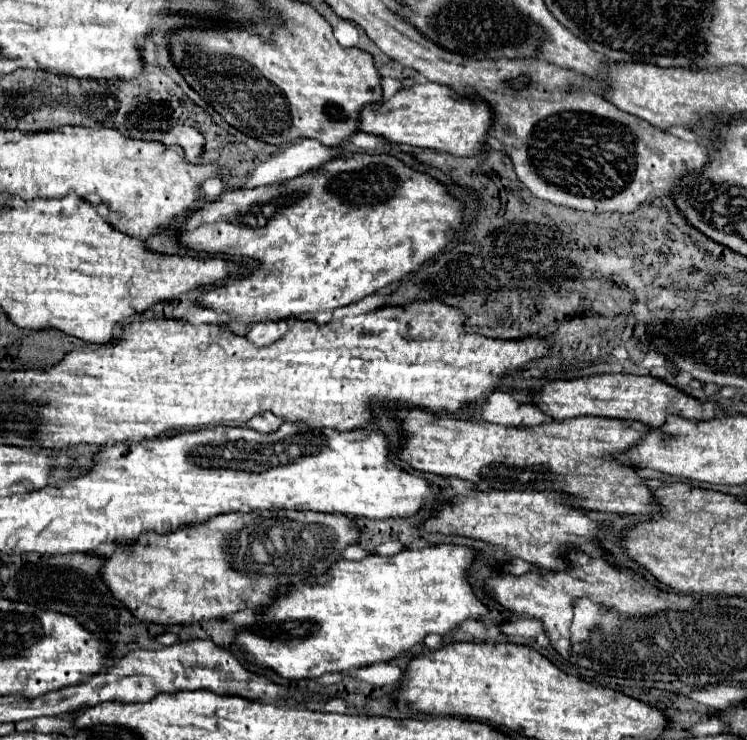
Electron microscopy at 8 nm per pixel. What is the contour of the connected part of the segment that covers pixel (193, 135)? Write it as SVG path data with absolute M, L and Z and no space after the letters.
M173 127L163 139L163 143L173 143L173 145L181 145L185 149L185 157L191 163L201 163L201 155L203 155L203 145L205 145L205 137L197 127Z

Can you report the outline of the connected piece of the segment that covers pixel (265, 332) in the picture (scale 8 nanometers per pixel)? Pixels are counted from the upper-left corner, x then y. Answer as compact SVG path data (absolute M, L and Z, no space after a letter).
M285 319L281 321L263 321L263 323L255 323L251 327L251 331L247 333L247 337L255 343L255 345L269 345L273 341L277 341L279 337L283 337L283 333L287 333L289 323Z

